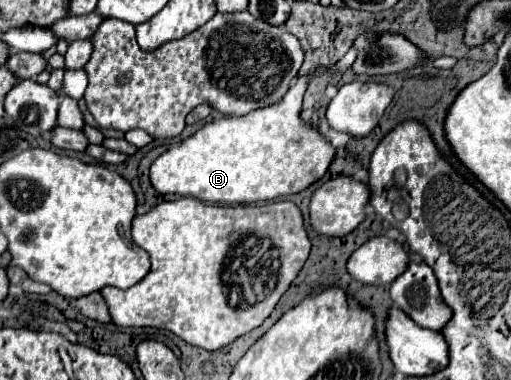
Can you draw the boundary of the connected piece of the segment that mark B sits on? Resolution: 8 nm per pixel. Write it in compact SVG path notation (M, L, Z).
M318 68L314 75L298 77L296 83L290 87L290 91L284 95L284 99L276 105L250 111L248 115L242 115L242 117L222 117L218 121L206 123L202 129L198 129L194 135L190 135L182 143L172 145L168 151L156 157L154 163L150 165L152 187L162 195L168 195L168 193L184 195L184 197L196 197L200 201L226 203L226 205L258 203L258 201L268 201L282 195L304 191L308 185L312 185L326 173L334 157L334 147L324 137L320 137L320 133L314 127L304 127L304 123L298 117L308 83L327 70Z

